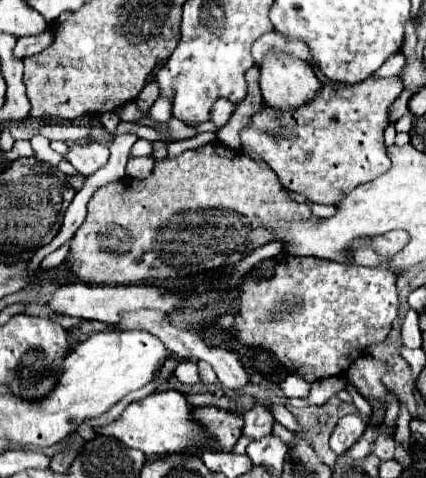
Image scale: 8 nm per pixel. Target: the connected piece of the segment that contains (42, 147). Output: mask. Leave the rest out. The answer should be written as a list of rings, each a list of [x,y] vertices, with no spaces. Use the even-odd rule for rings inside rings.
[[[36,135],[30,140],[30,143],[33,150],[36,150],[36,158],[38,158],[38,160],[46,160],[46,162],[50,162],[52,166],[58,166],[58,162],[64,160],[64,154],[54,152],[47,138]]]

